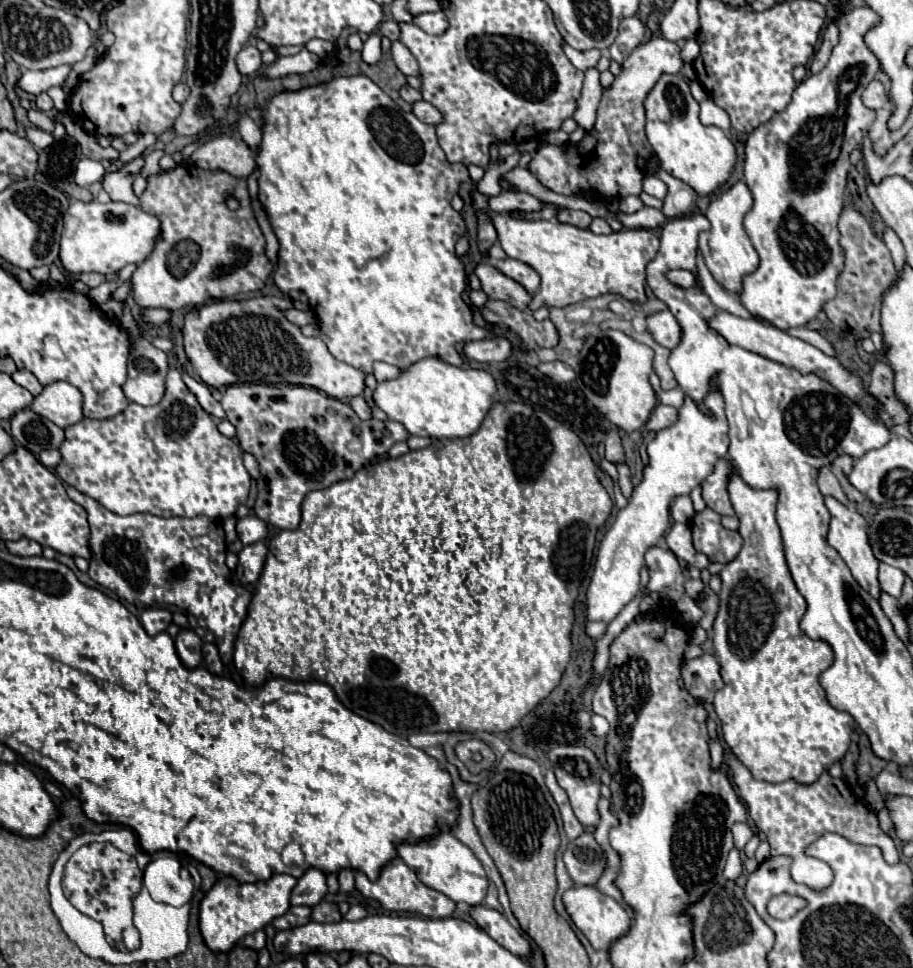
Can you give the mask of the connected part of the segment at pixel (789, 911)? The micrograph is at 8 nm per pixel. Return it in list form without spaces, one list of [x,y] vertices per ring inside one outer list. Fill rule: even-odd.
[[[780,894],[780,896],[776,896],[776,898],[770,900],[768,912],[770,912],[774,918],[784,920],[784,918],[794,916],[794,914],[796,914],[798,910],[802,910],[804,906],[806,906],[806,902],[804,902],[802,898],[798,898],[798,896],[784,896],[784,894]]]

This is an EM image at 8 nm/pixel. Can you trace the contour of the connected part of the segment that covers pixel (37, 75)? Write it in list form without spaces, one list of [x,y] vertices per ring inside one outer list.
[[[56,66],[56,68],[50,68],[50,70],[26,70],[20,80],[18,80],[18,86],[28,92],[28,94],[40,94],[40,92],[46,92],[48,88],[52,86],[62,86],[68,72],[72,68],[70,66]]]

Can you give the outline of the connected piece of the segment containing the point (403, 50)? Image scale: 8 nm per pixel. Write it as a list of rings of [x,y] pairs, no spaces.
[[[400,40],[392,42],[392,56],[394,56],[394,62],[402,74],[418,76],[418,64],[416,64],[414,56],[410,54],[410,50]]]

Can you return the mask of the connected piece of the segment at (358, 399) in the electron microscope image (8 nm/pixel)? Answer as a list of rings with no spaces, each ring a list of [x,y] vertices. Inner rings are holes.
[[[354,396],[352,400],[348,400],[348,404],[350,404],[350,408],[352,408],[362,420],[368,420],[368,418],[370,418],[370,408],[368,408],[368,404],[364,402],[362,396]]]

